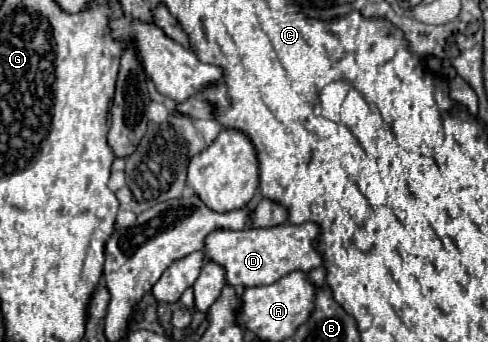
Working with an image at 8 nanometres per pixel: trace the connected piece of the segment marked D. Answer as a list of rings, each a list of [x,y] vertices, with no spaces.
[[[304,222],[300,226],[296,224],[280,224],[272,228],[246,228],[246,230],[216,230],[208,234],[206,238],[206,256],[210,260],[216,260],[218,264],[224,264],[226,268],[226,282],[234,288],[248,288],[248,286],[260,286],[260,284],[272,284],[278,278],[294,272],[304,270],[310,272],[318,266],[322,266],[322,254],[314,248],[314,242],[320,234],[320,226],[314,222]]]

